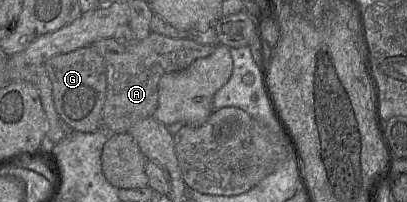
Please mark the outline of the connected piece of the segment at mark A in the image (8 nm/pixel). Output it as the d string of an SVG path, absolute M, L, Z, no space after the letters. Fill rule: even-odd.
M154 32L130 47L122 46L114 38L96 41L87 47L95 49L106 63L107 97L99 132L105 130L108 138L128 133L134 123L153 116L158 106L158 83L163 75L183 71L195 60L210 56L216 49L214 45L201 45L191 39L174 39Z

